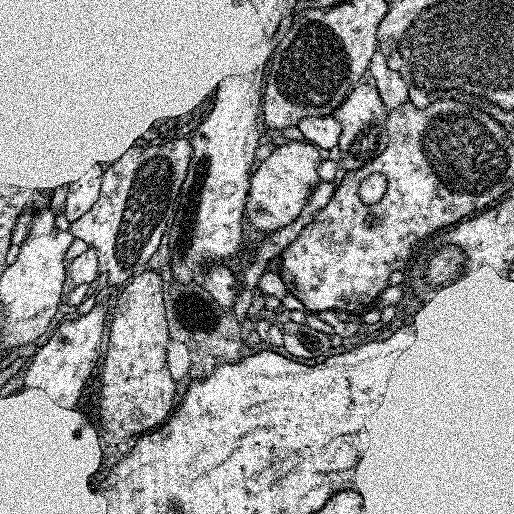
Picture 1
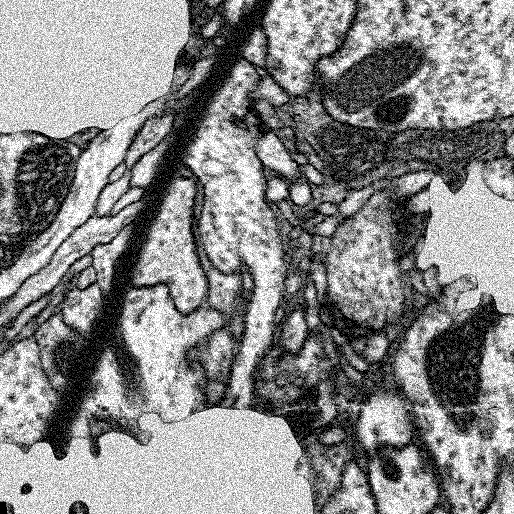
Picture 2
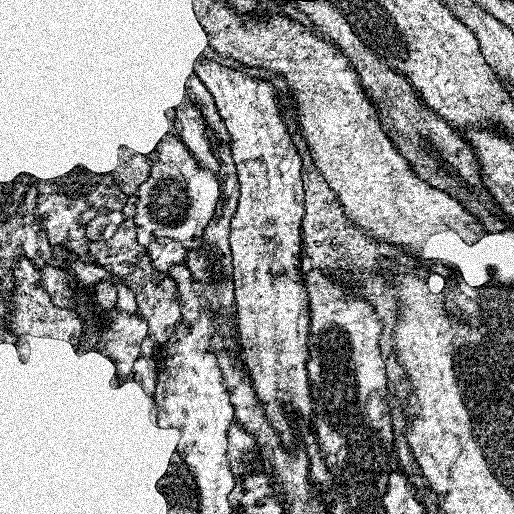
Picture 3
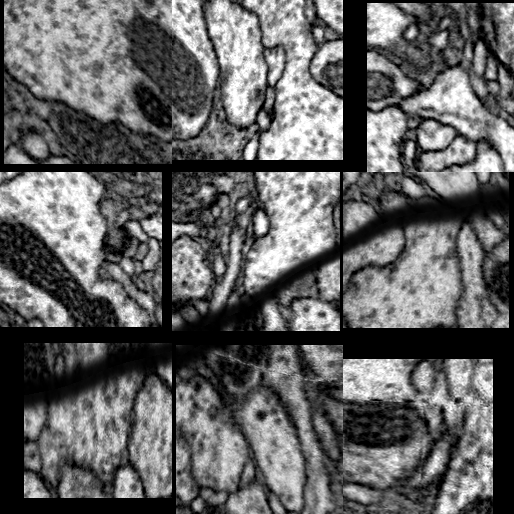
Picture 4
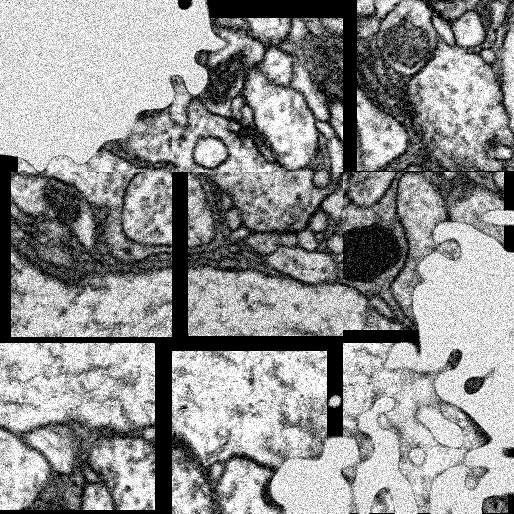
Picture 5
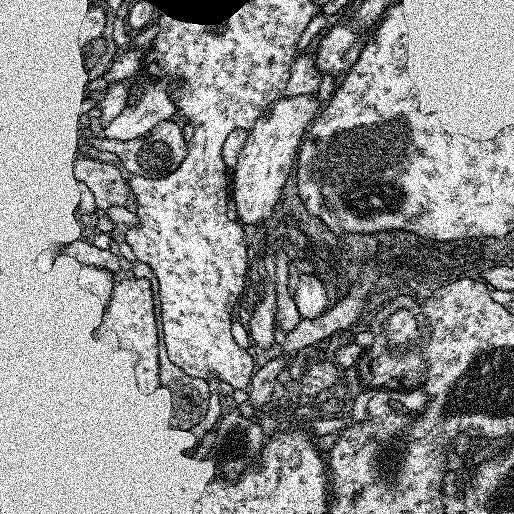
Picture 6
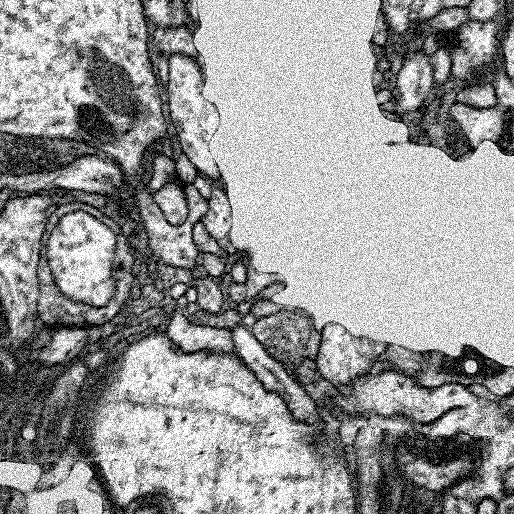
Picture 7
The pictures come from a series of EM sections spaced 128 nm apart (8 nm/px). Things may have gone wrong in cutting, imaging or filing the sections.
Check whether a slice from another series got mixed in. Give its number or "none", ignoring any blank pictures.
3

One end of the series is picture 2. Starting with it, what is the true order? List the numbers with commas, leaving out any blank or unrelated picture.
2, 4, 6, 7, 5, 1

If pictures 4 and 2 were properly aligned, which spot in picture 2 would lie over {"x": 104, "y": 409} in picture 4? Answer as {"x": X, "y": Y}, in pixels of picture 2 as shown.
{"x": 461, "y": 479}

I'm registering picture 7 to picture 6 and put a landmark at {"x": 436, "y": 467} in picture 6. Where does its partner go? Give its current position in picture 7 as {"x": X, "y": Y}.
{"x": 15, "y": 414}

